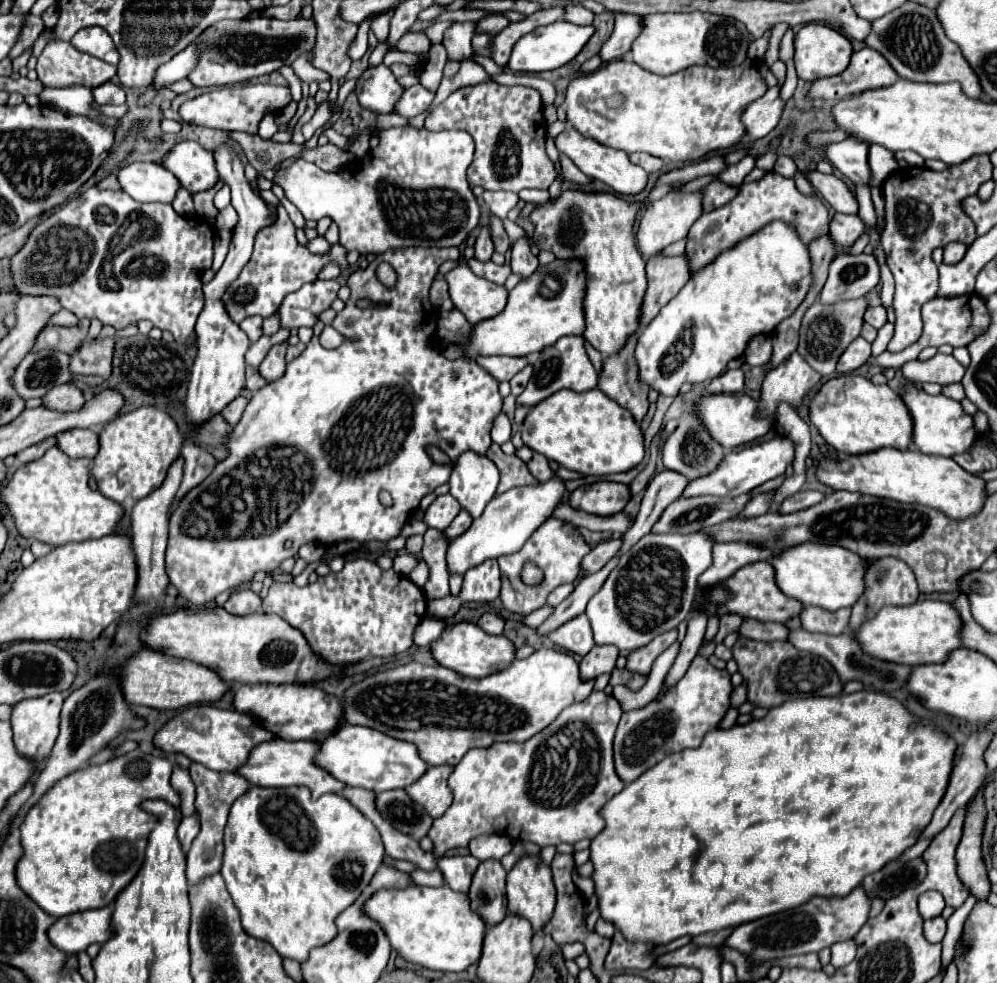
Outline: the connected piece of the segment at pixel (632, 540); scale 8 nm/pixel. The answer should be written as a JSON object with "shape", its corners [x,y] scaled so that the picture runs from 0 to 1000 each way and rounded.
{"shape":[[[663,479],[659,481],[647,497],[643,518],[637,526],[635,536],[625,544],[625,561],[635,556],[643,546],[653,542],[655,534],[663,526],[663,522],[685,504],[689,495],[689,487],[685,483],[677,483],[677,479]]]}

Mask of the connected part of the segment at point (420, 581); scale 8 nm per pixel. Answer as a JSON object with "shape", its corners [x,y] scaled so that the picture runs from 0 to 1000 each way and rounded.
{"shape":[[[420,571],[420,575],[412,581],[410,587],[412,587],[412,591],[416,591],[420,597],[424,597],[426,591],[428,591],[428,587],[430,587],[430,577],[426,577],[426,573]]]}

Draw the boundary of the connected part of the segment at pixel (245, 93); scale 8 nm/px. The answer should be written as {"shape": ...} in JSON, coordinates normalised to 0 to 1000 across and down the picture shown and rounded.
{"shape":[[[258,84],[258,86],[248,86],[244,91],[220,91],[220,93],[204,95],[196,101],[186,103],[180,111],[180,117],[186,125],[224,131],[224,133],[244,133],[244,135],[258,137],[262,121],[268,115],[280,115],[290,105],[292,105],[290,89]]]}

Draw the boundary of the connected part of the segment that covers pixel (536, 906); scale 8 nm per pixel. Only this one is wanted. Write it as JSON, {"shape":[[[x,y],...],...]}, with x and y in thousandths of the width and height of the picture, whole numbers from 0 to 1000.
{"shape":[[[525,870],[509,888],[509,923],[513,929],[531,935],[537,949],[545,945],[545,941],[553,935],[557,923],[557,900],[553,892],[553,882],[547,880],[541,870]]]}

